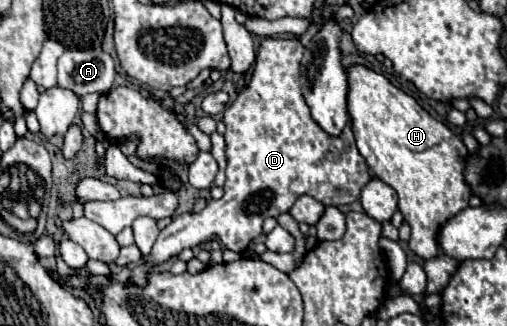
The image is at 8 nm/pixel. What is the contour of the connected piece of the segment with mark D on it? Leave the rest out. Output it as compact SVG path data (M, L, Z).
M266 38L260 44L254 70L250 74L248 86L238 92L238 98L230 108L224 112L224 124L226 124L226 182L224 182L224 196L220 200L210 200L208 206L202 212L186 212L180 216L174 216L172 222L160 232L158 240L154 242L150 254L146 254L142 260L144 264L136 266L128 278L134 286L146 286L148 274L154 266L168 262L170 258L178 256L184 248L194 248L200 242L206 242L210 238L220 238L222 244L228 250L244 252L248 242L256 240L262 234L262 222L268 216L280 216L292 208L296 198L308 194L322 202L324 206L344 206L352 204L360 198L360 190L370 180L368 166L362 158L362 154L356 148L352 128L346 126L340 138L328 136L322 132L316 122L310 118L310 110L302 98L300 92L300 62L302 62L304 46L298 38Z

